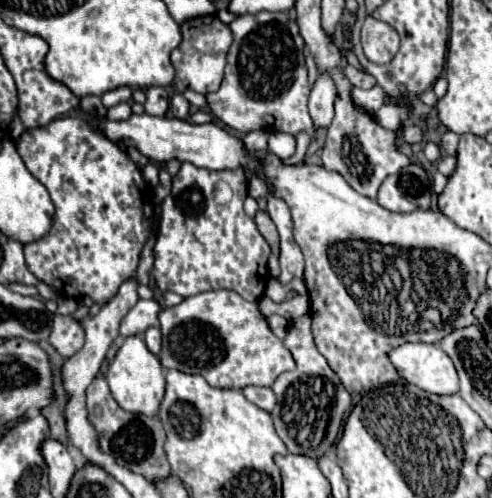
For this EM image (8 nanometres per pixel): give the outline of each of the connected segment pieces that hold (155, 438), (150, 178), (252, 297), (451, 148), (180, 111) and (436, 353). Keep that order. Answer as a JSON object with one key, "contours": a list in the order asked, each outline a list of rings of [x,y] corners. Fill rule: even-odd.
{"contours":[[[[94,378],[94,382],[86,390],[86,408],[88,408],[88,418],[94,424],[94,428],[100,434],[100,446],[110,452],[118,464],[130,468],[132,472],[142,474],[148,480],[158,480],[170,474],[170,464],[166,460],[166,454],[162,450],[162,444],[166,440],[162,422],[158,416],[148,418],[146,414],[132,414],[122,410],[116,400],[112,398],[108,384],[104,378]]],[[[149,162],[143,169],[142,169],[142,175],[144,177],[144,180],[152,186],[152,188],[156,188],[159,183],[159,169],[158,166],[155,164]]],[[[184,162],[180,172],[172,180],[172,192],[162,202],[162,218],[158,228],[158,240],[154,246],[154,268],[152,276],[162,292],[176,292],[180,296],[194,296],[208,290],[234,290],[244,300],[256,302],[264,296],[266,284],[268,284],[268,254],[270,246],[256,230],[256,224],[252,218],[246,216],[242,210],[242,204],[248,196],[248,180],[246,172],[242,168],[238,170],[204,170],[196,168],[190,162]],[[218,180],[224,180],[232,188],[232,200],[228,204],[216,204],[214,202],[214,186]]],[[[446,132],[444,136],[442,136],[442,150],[446,152],[446,154],[450,154],[450,156],[454,156],[456,154],[456,148],[458,148],[458,134],[456,132]]],[[[174,94],[174,96],[172,96],[172,100],[170,100],[170,110],[174,112],[176,118],[186,120],[186,118],[190,116],[188,108],[190,108],[190,104],[188,104],[188,100],[186,100],[182,94]]],[[[406,342],[388,352],[398,374],[430,394],[456,394],[458,374],[448,354],[438,344]]]]}

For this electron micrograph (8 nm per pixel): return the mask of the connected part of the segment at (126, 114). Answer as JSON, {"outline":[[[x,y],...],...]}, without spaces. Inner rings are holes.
{"outline":[[[126,102],[108,108],[108,114],[106,114],[106,118],[108,118],[108,120],[114,120],[114,122],[128,120],[130,116],[132,116],[132,108],[130,108],[130,104],[126,104]]]}

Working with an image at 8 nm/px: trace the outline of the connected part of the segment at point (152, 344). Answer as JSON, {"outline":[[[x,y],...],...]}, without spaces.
{"outline":[[[148,328],[146,332],[144,332],[144,342],[146,342],[146,346],[148,346],[148,350],[152,352],[152,354],[160,354],[160,340],[162,340],[162,332],[160,332],[160,328]]]}

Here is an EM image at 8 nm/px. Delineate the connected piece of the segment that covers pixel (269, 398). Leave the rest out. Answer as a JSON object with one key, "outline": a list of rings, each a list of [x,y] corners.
{"outline":[[[246,386],[244,390],[244,396],[256,404],[258,408],[266,410],[266,412],[272,412],[272,406],[276,404],[276,396],[272,392],[272,388],[258,388],[258,386]]]}

